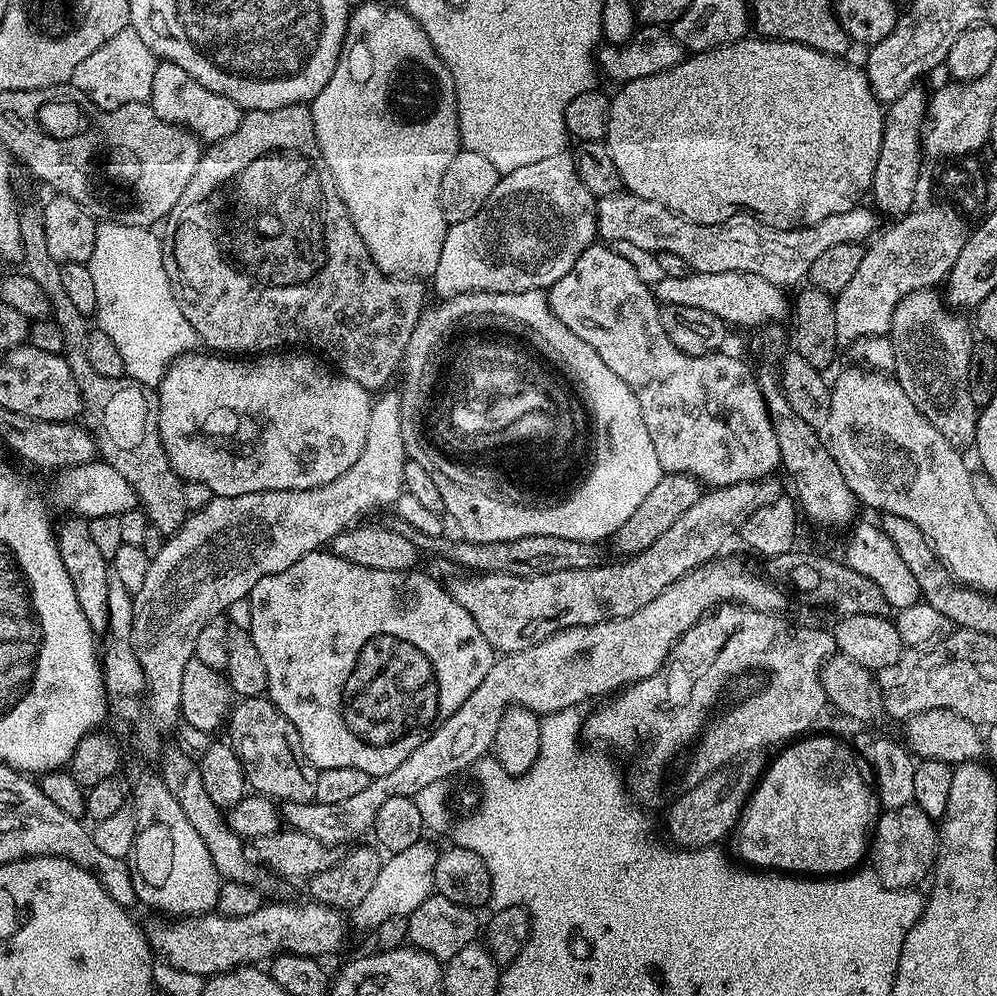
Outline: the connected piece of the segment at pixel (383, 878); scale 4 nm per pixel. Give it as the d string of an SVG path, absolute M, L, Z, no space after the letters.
M424 838L410 846L410 850L391 853L381 863L378 879L374 881L374 890L370 890L370 894L366 894L366 898L362 898L362 902L358 902L358 906L351 909L351 923L356 923L360 928L375 930L386 918L393 918L394 915L408 916L418 910L418 906L422 906L422 902L426 902L426 898L433 895L432 883L437 855L438 848L427 844L427 839Z

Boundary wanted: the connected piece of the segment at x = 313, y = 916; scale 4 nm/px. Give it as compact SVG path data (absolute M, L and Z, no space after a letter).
M264 902L258 910L254 910L254 914L242 914L242 918L219 914L176 918L170 922L173 924L154 925L150 931L150 943L155 955L170 966L203 978L214 976L217 972L229 972L232 968L256 966L271 961L273 956L282 952L325 958L343 946L349 925L341 909L315 902L307 903Z

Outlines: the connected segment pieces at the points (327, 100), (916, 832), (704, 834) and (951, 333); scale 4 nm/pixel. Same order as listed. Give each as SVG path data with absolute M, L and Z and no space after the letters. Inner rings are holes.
M391 3L360 4L351 9L348 17L348 32L344 35L344 49L340 51L338 66L334 66L334 74L330 74L330 82L322 86L320 93L310 101L314 118L314 134L318 138L318 150L322 150L322 158L326 158L326 166L338 186L338 194L350 214L350 222L354 222L354 230L366 242L366 250L370 250L370 258L386 276L403 276L405 278L428 278L438 266L438 258L442 258L442 242L446 242L448 223L440 220L440 208L436 208L436 184L440 184L440 172L444 172L444 164L452 160L452 152L462 147L458 130L458 110L456 109L456 91L454 78L450 70L440 61L440 55L430 42L426 30L406 14L406 10L393 8ZM394 136L420 136L412 156L392 156L394 154Z
M917 804L881 811L870 837L871 871L887 888L916 888L929 879L936 862L938 828Z
M749 754L733 763L731 766L719 771L712 772L698 786L686 790L677 800L667 805L668 812L668 836L673 840L675 847L680 850L691 850L694 848L710 848L719 845L724 835L731 833L740 822L740 814L744 811L744 805L748 803L748 797L760 783L760 777L766 768L766 760L763 755Z
M923 288L898 302L892 315L890 339L894 348L894 379L906 390L906 398L918 406L918 410L950 442L961 450L967 449L976 438L976 418L978 405L970 398L968 389L968 367L970 366L970 350L974 343L974 332L969 321L957 314L942 299L939 291Z

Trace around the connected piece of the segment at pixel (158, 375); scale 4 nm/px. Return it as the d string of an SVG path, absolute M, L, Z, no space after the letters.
M109 220L97 223L94 234L94 254L88 259L88 269L94 278L98 302L94 320L99 331L114 338L114 346L122 353L127 379L137 380L155 389L172 361L197 347L196 331L180 309L173 277L166 270L166 248L160 245L152 228L122 226Z

